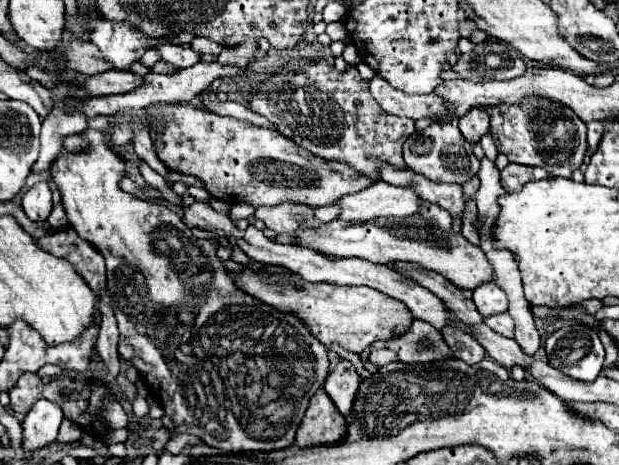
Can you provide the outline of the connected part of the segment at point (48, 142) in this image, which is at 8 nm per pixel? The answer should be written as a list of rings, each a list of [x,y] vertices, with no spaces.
[[[60,84],[52,90],[54,94],[54,108],[50,110],[50,114],[42,120],[42,132],[40,132],[40,156],[36,160],[36,164],[32,166],[32,174],[40,174],[46,172],[48,166],[52,164],[54,156],[58,156],[58,152],[62,152],[62,144],[64,138],[70,134],[78,134],[82,132],[82,128],[86,128],[86,118],[78,112],[74,114],[66,114],[62,110],[62,98],[64,96],[78,96],[82,98],[84,92],[78,92],[76,88],[62,88]]]

